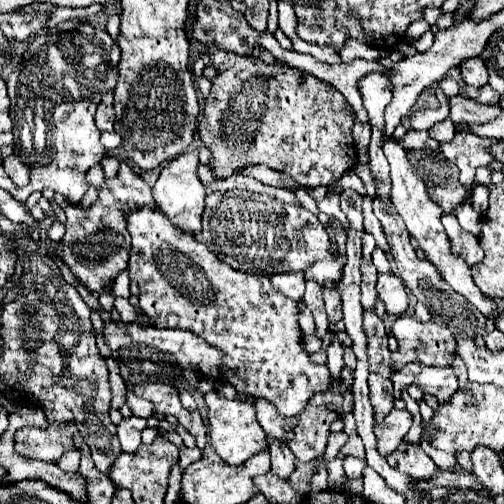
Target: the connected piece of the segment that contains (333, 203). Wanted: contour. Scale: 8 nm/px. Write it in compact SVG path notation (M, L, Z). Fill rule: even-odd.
M329 194L325 200L321 200L319 202L319 210L325 212L325 214L329 214L329 216L333 216L333 218L337 218L337 220L341 220L343 226L345 226L345 230L349 230L349 224L347 224L347 220L341 214L341 208L339 208L339 194Z

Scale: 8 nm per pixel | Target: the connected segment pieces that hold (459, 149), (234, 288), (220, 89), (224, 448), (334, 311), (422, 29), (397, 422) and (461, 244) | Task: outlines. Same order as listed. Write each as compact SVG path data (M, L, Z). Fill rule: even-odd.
M459 130L451 142L441 144L441 152L447 160L457 164L459 168L459 182L473 190L475 182L475 170L479 166L487 166L495 158L489 154L489 146L495 144L495 140L479 138L467 130Z
M137 208L137 210L129 212L129 214L127 214L127 230L129 230L129 234L131 234L129 278L135 280L135 282L139 284L139 290L141 290L141 294L139 294L139 306L141 306L141 310L151 318L153 326L157 326L157 328L191 330L191 332L195 332L197 336L201 336L209 346L221 350L221 352L223 352L221 364L219 364L221 376L215 378L215 380L223 380L223 382L227 380L231 386L235 386L235 390L239 392L239 396L245 396L245 398L251 398L251 400L255 400L255 398L271 400L271 404L275 404L277 412L283 414L283 416L297 416L299 412L303 412L307 400L309 400L313 394L325 392L325 390L327 390L327 386L329 386L329 382L327 382L327 380L329 380L329 370L327 370L325 366L315 366L315 364L311 364L311 362L309 362L309 354L307 354L307 352L303 350L303 346L301 346L303 332L301 332L299 322L297 322L297 316L299 316L297 302L291 300L291 298L287 298L287 296L283 296L283 294L279 294L279 292L275 292L275 290L271 288L271 282L269 282L267 276L251 276L251 274L233 270L231 266L227 266L225 262L221 262L215 254L211 254L209 248L205 248L205 244L197 242L191 234L179 232L173 224L167 222L167 218L165 218L161 212L155 212L155 210L151 210L151 208Z
M223 50L211 52L211 62L217 68L217 76L213 80L209 96L205 98L197 132L211 152L209 164L215 178L229 178L245 166L265 164L273 170L289 174L301 186L317 188L319 184L329 186L337 182L343 172L355 166L357 152L352 136L355 117L349 114L345 98L333 86L287 64L265 64L251 56L235 56ZM253 114L263 114L255 136L253 124L239 124L239 120L249 122Z
M215 390L205 394L203 398L205 398L205 406L209 410L209 440L211 440L211 446L215 448L215 452L221 456L221 460L225 464L239 466L245 460L249 460L251 456L255 456L255 454L259 454L261 450L267 448L265 432L255 418L253 402L227 400L225 396L221 396Z
M323 288L323 298L325 298L325 310L329 316L331 324L337 324L343 314L341 314L341 296L335 288Z
M417 20L413 22L407 29L405 36L418 40L426 31L430 30L431 26L425 20Z
M393 408L389 416L383 418L383 422L375 424L375 436L377 436L377 450L381 456L389 456L399 446L401 438L411 428L411 414L407 410Z
M445 214L441 218L441 222L445 226L445 232L447 232L449 242L453 246L453 252L457 256L461 256L469 266L473 266L473 264L477 264L477 262L483 260L483 250L481 250L477 238L473 234L465 232L459 226L459 222L457 222L457 218L453 214Z

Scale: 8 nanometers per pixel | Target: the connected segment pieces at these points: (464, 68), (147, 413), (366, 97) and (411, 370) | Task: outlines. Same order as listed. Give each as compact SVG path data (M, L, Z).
M471 58L471 60L465 60L461 64L461 78L467 86L475 86L475 88L481 88L487 84L487 68L483 64L481 58Z
M133 392L127 394L127 404L131 408L131 412L135 412L135 416L141 416L141 418L151 418L155 414L155 406L139 396L135 396Z
M375 72L367 74L359 82L359 92L363 96L363 104L369 112L369 124L383 128L383 110L391 102L391 90L389 90L389 78Z
M409 362L407 366L399 368L399 370L391 376L391 382L393 382L393 388L395 388L395 392L393 392L395 400L399 400L399 398L401 398L401 392L407 390L407 388L413 384L413 378L415 378L417 374L419 374L419 362Z

